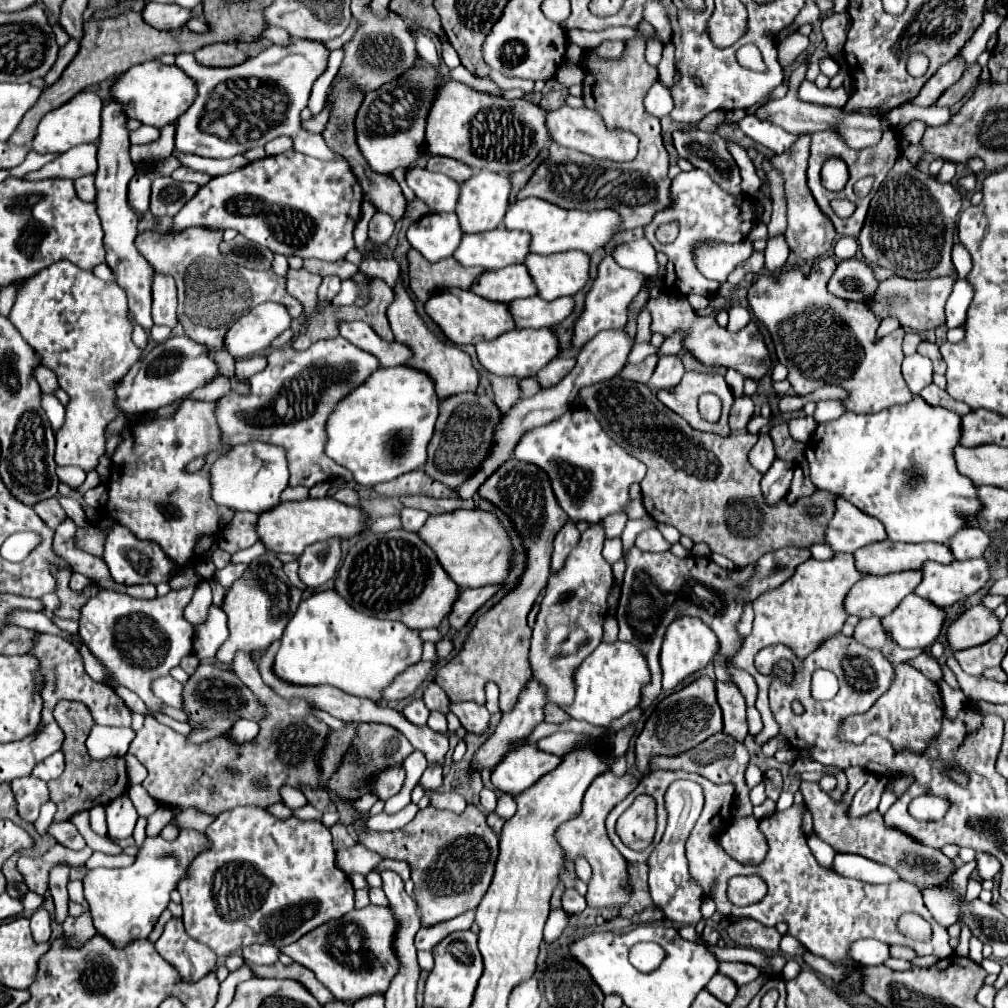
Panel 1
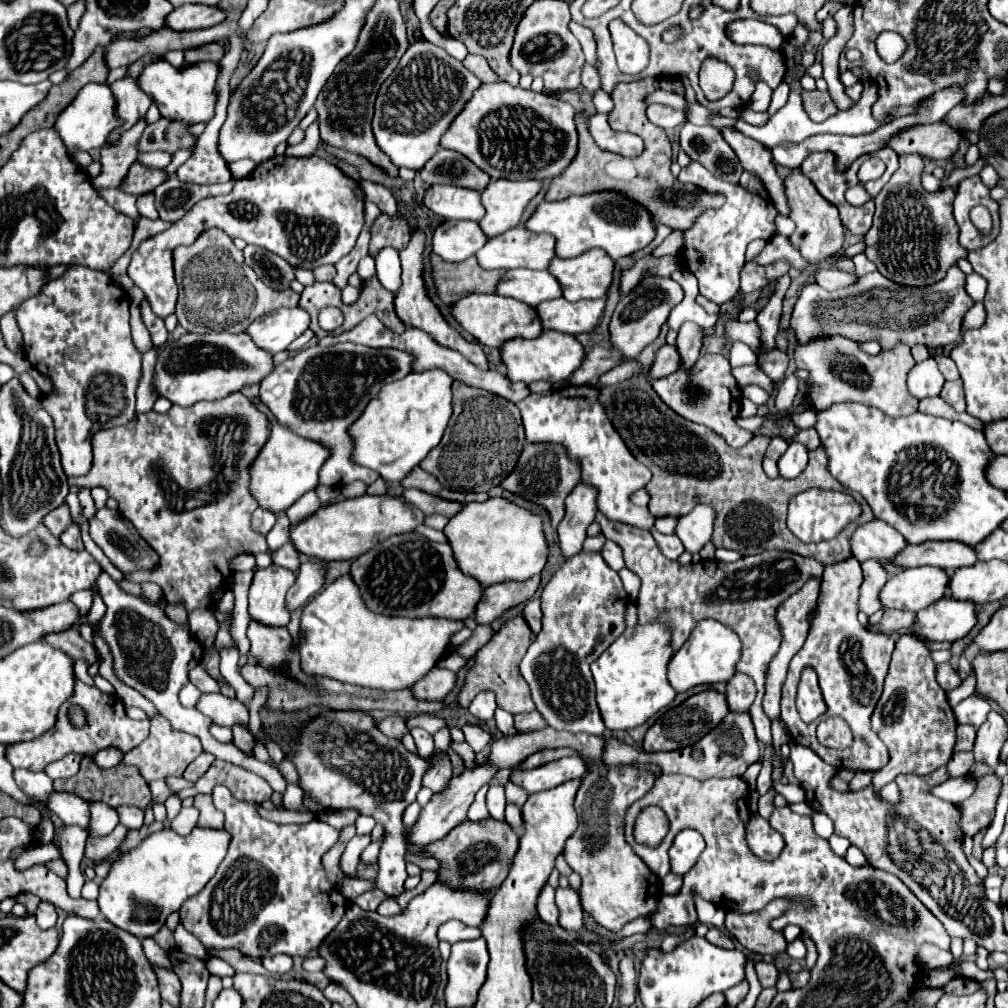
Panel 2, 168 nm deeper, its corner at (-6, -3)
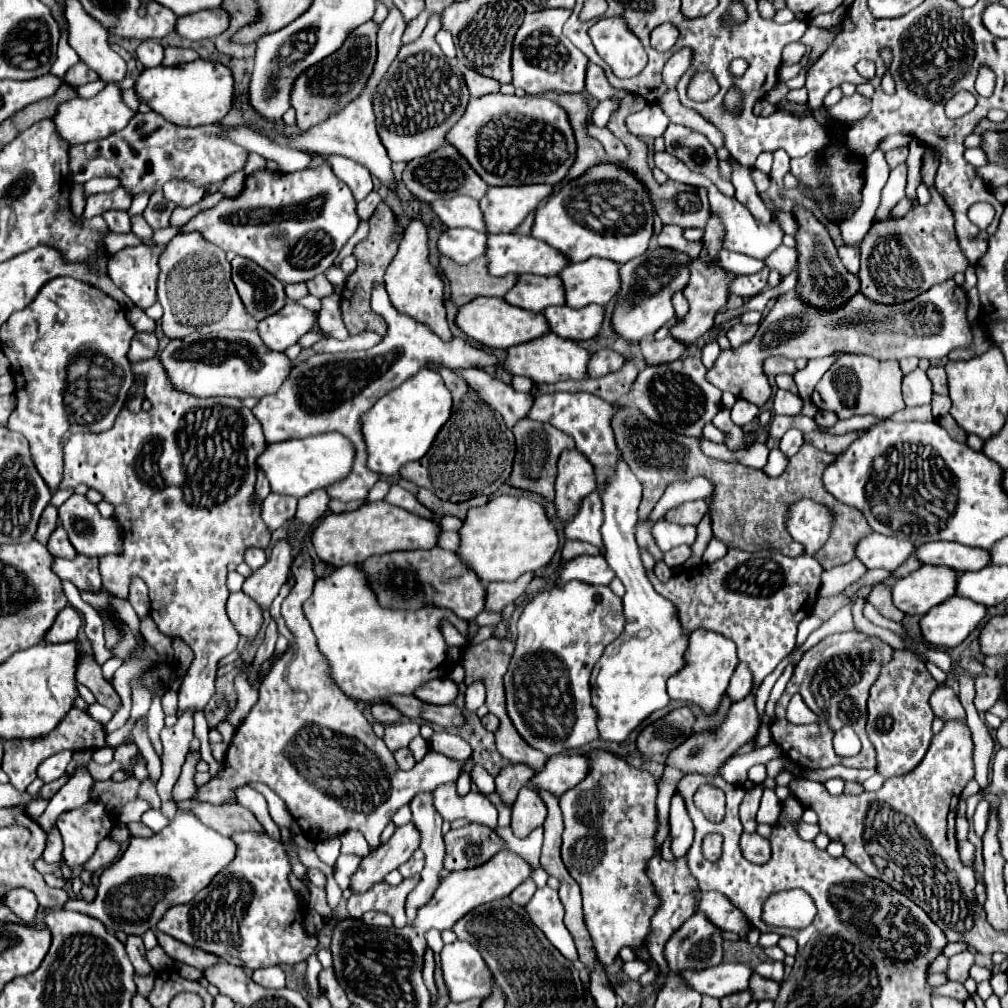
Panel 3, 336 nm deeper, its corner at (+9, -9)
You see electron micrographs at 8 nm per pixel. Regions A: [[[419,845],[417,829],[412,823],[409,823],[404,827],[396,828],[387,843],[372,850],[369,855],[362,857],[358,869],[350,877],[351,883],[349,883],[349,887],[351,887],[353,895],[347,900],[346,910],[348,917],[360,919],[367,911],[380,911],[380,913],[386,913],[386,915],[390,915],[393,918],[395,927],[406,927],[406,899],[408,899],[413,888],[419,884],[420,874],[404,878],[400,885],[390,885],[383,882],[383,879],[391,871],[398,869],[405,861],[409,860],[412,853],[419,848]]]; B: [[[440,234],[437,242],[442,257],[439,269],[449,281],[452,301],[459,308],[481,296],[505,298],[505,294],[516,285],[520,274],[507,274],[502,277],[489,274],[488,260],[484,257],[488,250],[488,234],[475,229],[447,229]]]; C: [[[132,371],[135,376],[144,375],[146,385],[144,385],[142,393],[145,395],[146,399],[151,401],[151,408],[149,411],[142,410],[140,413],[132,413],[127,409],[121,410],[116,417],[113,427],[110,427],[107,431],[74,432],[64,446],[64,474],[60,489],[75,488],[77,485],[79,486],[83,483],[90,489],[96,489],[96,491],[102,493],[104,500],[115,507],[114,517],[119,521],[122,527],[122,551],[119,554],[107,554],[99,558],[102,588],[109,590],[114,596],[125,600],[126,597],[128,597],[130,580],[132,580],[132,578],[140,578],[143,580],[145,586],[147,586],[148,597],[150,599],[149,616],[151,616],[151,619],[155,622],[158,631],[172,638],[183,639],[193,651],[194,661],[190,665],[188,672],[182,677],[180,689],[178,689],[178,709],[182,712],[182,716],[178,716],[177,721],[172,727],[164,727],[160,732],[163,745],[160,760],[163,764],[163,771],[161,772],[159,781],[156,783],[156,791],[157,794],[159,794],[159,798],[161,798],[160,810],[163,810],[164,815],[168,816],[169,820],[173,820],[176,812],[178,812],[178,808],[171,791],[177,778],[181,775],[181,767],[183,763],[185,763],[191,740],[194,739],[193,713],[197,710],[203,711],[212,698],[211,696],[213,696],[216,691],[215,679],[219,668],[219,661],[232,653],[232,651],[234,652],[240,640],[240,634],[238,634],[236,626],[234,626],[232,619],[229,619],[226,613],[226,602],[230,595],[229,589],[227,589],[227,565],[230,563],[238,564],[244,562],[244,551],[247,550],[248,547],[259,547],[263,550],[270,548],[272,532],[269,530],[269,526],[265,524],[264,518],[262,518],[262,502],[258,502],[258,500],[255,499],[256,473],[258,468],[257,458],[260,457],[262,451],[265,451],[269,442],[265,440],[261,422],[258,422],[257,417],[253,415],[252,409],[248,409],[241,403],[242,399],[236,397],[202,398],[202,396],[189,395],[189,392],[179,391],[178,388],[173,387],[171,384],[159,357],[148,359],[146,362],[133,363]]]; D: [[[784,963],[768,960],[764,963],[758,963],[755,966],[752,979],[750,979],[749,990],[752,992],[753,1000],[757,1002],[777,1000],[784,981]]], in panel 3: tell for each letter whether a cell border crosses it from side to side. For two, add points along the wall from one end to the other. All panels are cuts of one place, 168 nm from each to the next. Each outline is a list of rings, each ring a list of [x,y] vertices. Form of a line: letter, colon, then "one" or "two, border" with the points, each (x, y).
A: two, border (382, 882), (379, 881), (373, 884), (363, 893), (353, 895)
B: two, border (441, 256), (449, 256), (460, 263), (470, 262), (477, 257), (483, 256)
C: one
D: two, border (754, 971), (756, 974), (772, 978), (779, 984)

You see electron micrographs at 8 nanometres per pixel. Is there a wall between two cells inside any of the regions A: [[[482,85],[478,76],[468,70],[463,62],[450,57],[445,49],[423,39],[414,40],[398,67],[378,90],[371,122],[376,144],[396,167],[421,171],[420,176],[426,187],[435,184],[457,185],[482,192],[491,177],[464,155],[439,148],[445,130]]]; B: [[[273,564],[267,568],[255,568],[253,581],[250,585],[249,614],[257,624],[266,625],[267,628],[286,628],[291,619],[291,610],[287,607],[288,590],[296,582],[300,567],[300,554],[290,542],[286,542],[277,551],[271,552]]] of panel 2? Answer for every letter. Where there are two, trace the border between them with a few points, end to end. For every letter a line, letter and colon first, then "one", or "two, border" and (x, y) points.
A: two, border (439, 148), (423, 165), (421, 170)
B: two, border (273, 564), (288, 568), (296, 574)

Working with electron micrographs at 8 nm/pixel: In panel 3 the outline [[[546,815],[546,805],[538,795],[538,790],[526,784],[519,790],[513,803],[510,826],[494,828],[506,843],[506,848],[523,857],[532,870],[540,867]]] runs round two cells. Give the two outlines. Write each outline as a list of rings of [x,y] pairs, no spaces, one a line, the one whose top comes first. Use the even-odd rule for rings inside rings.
[[[526,784],[519,790],[517,799],[512,806],[510,828],[517,838],[528,837],[539,826],[544,826],[547,809],[545,802],[534,790]]]
[[[496,826],[494,830],[500,835],[504,843],[506,843],[506,848],[515,852],[516,855],[523,857],[523,859],[531,865],[532,870],[540,867],[540,854],[544,841],[544,826],[535,828],[534,832],[525,838],[517,838],[516,835],[513,834],[513,830],[510,826],[505,828]]]

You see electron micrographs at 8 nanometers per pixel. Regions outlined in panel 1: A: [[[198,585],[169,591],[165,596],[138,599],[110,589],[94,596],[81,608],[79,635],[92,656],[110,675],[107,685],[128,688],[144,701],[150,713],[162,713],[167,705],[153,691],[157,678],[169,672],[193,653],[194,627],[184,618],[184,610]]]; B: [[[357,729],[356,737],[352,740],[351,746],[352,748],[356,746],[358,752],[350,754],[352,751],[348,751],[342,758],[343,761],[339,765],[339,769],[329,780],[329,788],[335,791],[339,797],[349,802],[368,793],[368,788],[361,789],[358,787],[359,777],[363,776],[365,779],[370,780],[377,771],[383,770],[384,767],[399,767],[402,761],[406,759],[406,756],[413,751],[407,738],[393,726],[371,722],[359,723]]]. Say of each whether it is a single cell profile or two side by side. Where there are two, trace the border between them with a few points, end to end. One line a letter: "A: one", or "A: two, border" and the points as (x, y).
A: one
B: one

